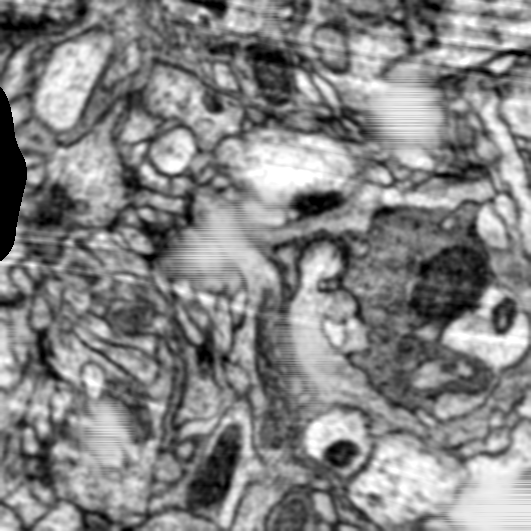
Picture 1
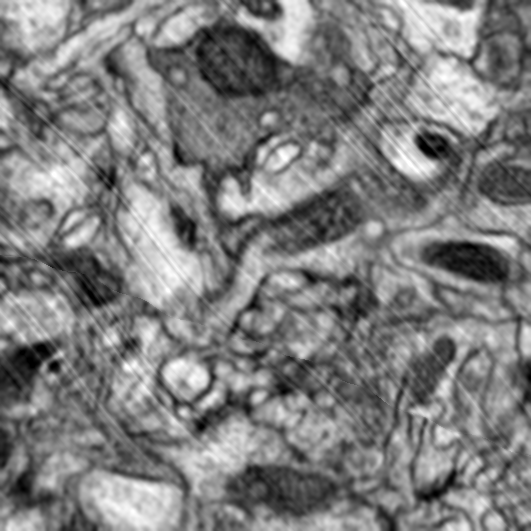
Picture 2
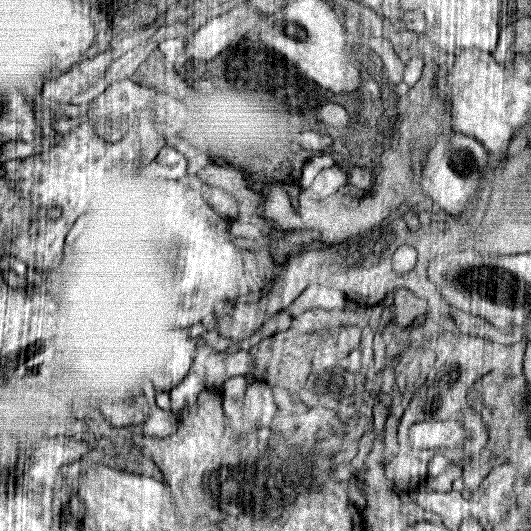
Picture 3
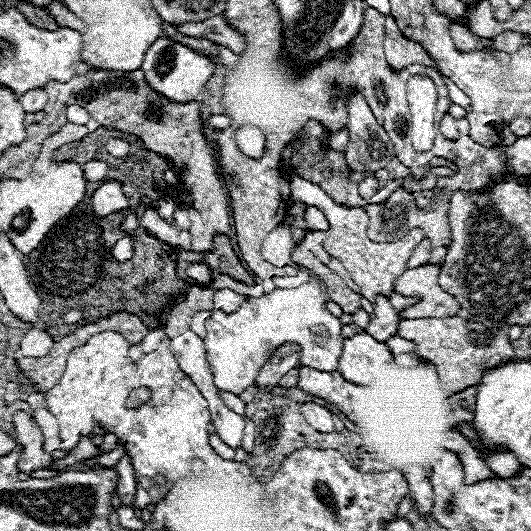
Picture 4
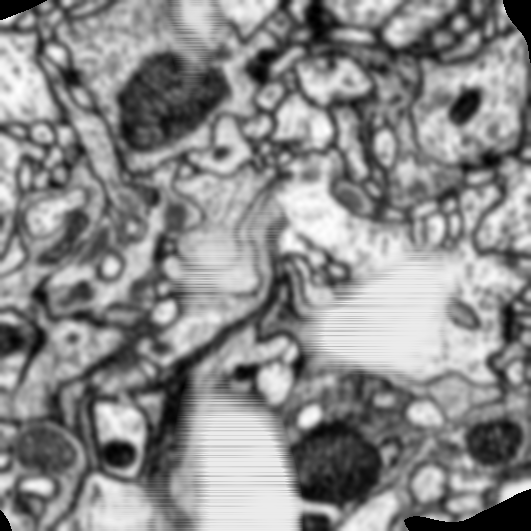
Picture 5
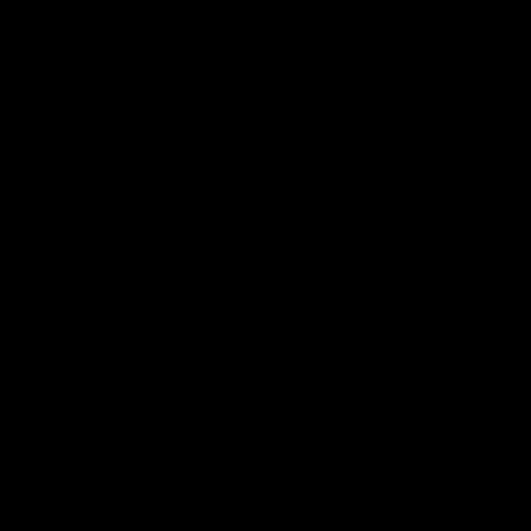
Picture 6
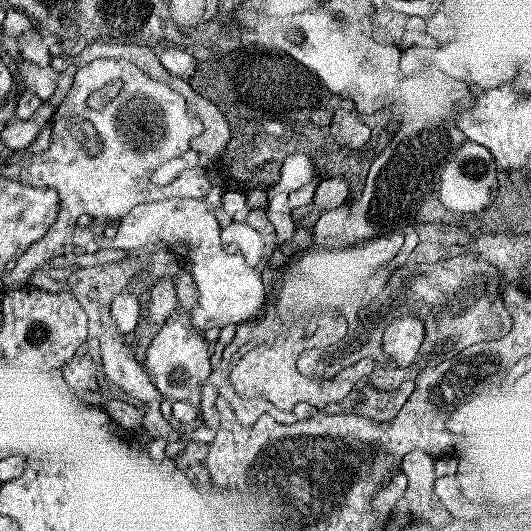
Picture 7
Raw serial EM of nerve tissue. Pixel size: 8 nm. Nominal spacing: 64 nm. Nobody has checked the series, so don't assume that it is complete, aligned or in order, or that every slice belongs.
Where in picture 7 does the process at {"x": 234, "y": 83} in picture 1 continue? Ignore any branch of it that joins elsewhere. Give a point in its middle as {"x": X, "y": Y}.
{"x": 126, "y": 307}

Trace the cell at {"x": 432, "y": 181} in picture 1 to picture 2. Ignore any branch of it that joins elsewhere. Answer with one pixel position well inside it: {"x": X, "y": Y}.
{"x": 148, "y": 91}

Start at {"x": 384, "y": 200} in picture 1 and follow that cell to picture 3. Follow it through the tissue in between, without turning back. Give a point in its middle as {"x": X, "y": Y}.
{"x": 195, "y": 165}

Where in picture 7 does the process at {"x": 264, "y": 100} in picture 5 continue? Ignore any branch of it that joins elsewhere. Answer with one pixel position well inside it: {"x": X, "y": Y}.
{"x": 185, "y": 413}

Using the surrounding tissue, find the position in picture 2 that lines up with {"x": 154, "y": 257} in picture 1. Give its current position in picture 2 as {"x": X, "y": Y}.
{"x": 310, "y": 387}

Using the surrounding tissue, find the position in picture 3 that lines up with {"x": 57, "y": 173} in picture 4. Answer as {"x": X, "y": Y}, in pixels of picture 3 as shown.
{"x": 354, "y": 63}

